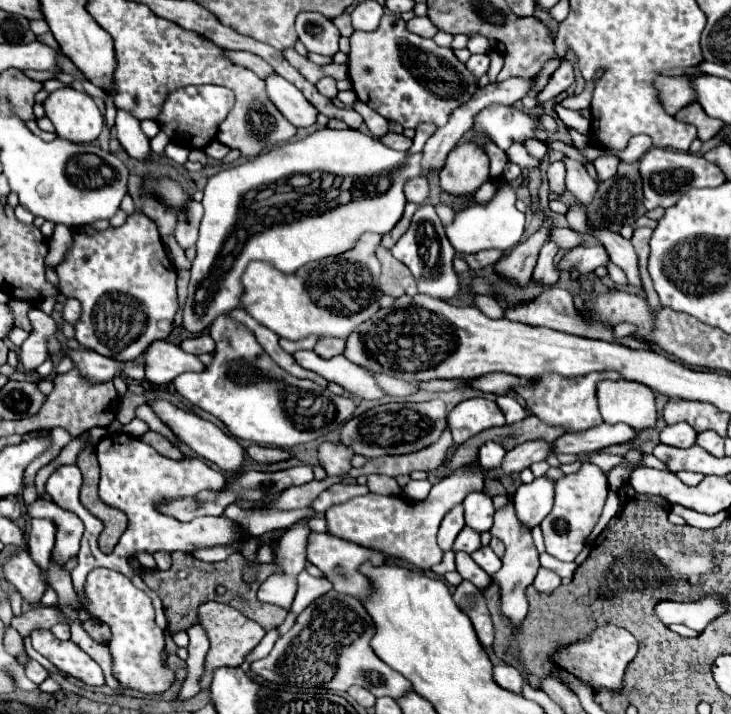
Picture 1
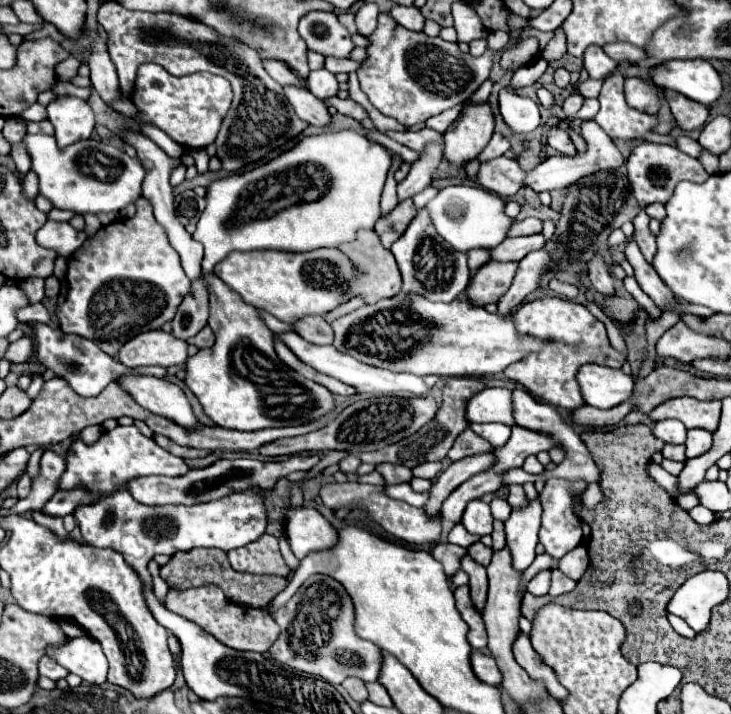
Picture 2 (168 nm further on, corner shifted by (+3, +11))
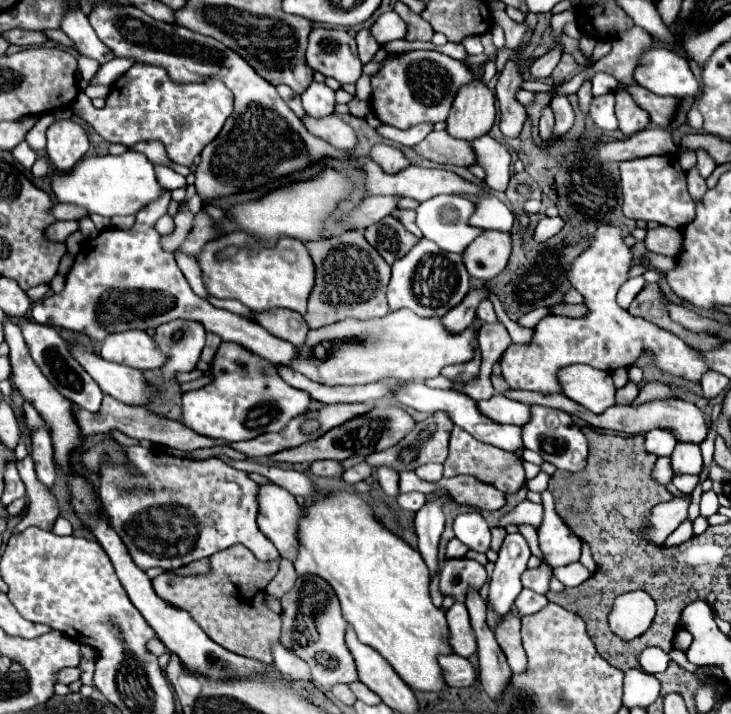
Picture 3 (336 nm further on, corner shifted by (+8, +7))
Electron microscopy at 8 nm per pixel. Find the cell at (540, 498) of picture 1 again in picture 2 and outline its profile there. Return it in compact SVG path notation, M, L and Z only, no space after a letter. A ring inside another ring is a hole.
M529 500L529 506L523 510L513 510L511 518L505 522L507 548L513 558L513 568L517 572L523 572L535 560L539 526L541 526L539 500Z

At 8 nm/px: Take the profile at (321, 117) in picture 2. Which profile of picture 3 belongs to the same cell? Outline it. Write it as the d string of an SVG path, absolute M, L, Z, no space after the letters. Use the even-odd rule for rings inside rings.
M304 116L302 118L304 126L308 132L312 132L314 136L326 140L328 144L332 144L334 148L338 150L348 150L356 144L356 134L354 130L344 122L340 120L338 116L324 116L322 120L314 120L312 116Z

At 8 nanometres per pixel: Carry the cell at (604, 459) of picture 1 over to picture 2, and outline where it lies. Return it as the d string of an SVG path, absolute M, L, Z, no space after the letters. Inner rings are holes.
M517 388L513 390L513 408L515 408L515 424L533 432L541 432L541 434L549 434L551 438L555 438L555 448L561 448L565 452L565 460L561 462L561 466L557 466L551 472L545 472L543 478L565 478L565 480L585 480L585 482L597 482L597 464L593 464L593 458L589 456L587 446L583 444L583 440L579 438L579 434L575 432L573 424L563 418L559 414L557 408L553 408L551 404L539 402L535 400L527 390Z

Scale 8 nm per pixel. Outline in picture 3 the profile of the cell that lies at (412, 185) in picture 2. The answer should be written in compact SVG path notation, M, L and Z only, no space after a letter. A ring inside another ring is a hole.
M368 196L350 216L344 218L344 222L350 228L364 230L370 224L376 224L384 220L388 214L392 214L392 210L396 210L398 206L398 200L400 196Z

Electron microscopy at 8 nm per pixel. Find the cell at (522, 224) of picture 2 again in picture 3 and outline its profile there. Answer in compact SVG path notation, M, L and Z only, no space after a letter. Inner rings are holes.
M488 230L464 250L462 260L470 276L480 280L492 280L504 270L506 256L510 256L510 252L512 232Z

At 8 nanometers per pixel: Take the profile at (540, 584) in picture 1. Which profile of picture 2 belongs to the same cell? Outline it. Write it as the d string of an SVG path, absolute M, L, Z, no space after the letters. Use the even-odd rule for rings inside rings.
M543 570L539 572L527 586L527 590L533 594L533 596L545 596L549 592L549 584L551 584L551 574L549 570Z

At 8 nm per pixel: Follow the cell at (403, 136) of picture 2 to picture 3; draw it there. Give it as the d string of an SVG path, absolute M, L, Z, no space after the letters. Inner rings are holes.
M432 130L420 144L412 146L412 150L432 162L438 164L454 164L454 166L470 166L474 164L474 150L470 142L456 140L448 136L444 130L436 132Z

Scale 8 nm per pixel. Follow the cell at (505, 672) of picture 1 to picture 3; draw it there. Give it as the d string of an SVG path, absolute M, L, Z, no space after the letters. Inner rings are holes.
M450 654L450 656L440 656L438 662L444 670L444 678L446 678L448 686L460 688L460 686L472 686L474 684L476 670L468 658Z

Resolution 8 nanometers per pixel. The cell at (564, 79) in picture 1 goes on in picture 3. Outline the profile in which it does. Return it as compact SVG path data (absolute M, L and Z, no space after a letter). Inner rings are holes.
M564 94L560 96L552 96L550 100L552 104L552 112L556 116L556 126L554 126L554 136L560 138L562 134L566 134L570 130L570 126L574 124L574 110L568 102L568 98Z

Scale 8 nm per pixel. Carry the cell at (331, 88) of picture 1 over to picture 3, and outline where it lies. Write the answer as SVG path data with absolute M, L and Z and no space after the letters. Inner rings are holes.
M312 82L304 92L302 92L302 106L304 110L314 116L322 118L334 112L334 90L328 88L324 82Z

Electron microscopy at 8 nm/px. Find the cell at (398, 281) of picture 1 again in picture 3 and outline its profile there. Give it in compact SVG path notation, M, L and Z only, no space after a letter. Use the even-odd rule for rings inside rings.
M348 230L328 240L308 242L306 248L316 266L316 286L304 316L310 328L320 328L344 318L368 320L388 314L386 286L390 280L390 264L368 244L360 230Z

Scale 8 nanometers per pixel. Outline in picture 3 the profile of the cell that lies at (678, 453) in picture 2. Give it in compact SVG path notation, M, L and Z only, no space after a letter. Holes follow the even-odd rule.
M660 456L660 458L656 460L656 466L654 466L652 476L654 476L660 484L668 484L668 482L672 480L674 472L672 472L672 464L670 464L670 456Z

